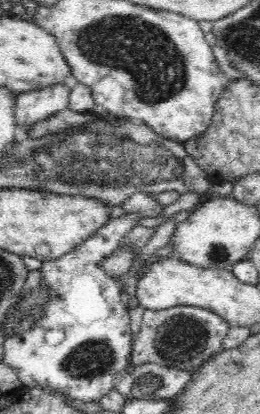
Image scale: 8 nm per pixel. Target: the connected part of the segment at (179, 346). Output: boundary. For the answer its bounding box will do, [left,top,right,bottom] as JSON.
[130,305,230,372]

